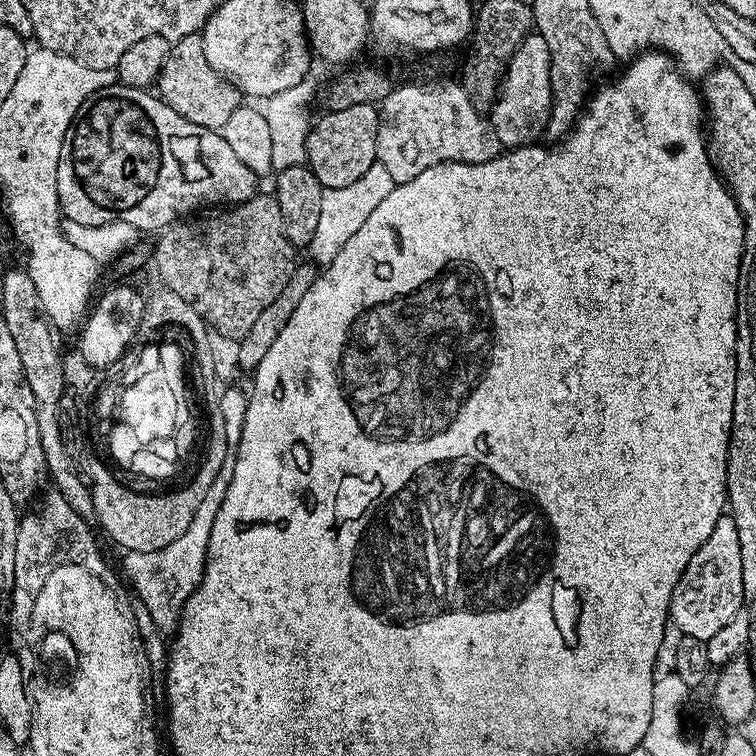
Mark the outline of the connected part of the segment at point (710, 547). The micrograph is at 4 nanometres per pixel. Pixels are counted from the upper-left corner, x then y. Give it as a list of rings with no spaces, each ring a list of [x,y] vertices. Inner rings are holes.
[[[725,514],[714,522],[710,538],[698,546],[694,558],[686,562],[678,586],[674,586],[668,614],[674,626],[678,626],[682,636],[698,638],[707,642],[730,622],[745,607],[742,586],[742,546],[738,542],[738,526],[730,514]]]

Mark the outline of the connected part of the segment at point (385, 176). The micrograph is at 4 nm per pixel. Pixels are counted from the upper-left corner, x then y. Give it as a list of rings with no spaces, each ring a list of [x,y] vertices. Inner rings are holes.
[[[377,162],[370,166],[370,170],[366,170],[366,174],[362,174],[362,178],[358,178],[358,182],[350,182],[350,186],[325,188],[322,211],[318,217],[318,230],[314,230],[310,245],[310,253],[312,252],[313,256],[311,259],[320,266],[331,264],[333,258],[342,250],[342,246],[346,246],[346,242],[354,238],[358,226],[362,226],[362,222],[366,222],[366,218],[374,214],[378,202],[382,202],[382,198],[386,198],[386,194],[390,194],[390,190],[395,187],[394,178],[390,178],[386,166]]]

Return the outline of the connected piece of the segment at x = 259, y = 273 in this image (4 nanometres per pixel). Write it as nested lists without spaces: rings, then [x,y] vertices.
[[[257,194],[246,202],[213,212],[216,212],[213,216],[200,214],[195,218],[184,218],[163,229],[158,236],[160,241],[156,240],[154,244],[154,267],[164,283],[161,285],[187,302],[215,335],[217,332],[231,342],[238,342],[262,315],[262,310],[266,310],[266,306],[270,306],[270,302],[282,294],[282,286],[290,282],[298,263],[298,252],[286,238],[282,210],[278,210],[275,195]]]

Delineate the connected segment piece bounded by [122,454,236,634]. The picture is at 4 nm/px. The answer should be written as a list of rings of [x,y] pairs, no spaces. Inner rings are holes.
[[[232,454],[224,459],[222,470],[218,470],[218,478],[214,478],[210,490],[206,490],[206,498],[198,502],[198,510],[194,510],[194,518],[190,518],[190,526],[186,526],[186,530],[182,530],[182,534],[177,540],[170,542],[170,546],[162,546],[162,550],[149,552],[125,551],[123,553],[123,579],[130,585],[138,603],[146,606],[154,626],[158,626],[158,630],[162,633],[175,633],[180,624],[184,603],[200,585],[210,540],[210,529],[214,526],[214,518],[218,516],[218,510],[222,506],[222,498],[226,498],[226,490],[230,490],[230,478],[234,478],[235,461],[235,455]]]

